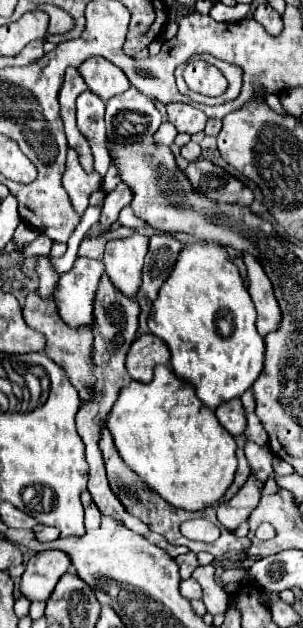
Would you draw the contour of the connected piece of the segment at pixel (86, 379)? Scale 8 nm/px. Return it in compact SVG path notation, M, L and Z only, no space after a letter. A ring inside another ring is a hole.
M38 288L28 292L22 314L24 314L24 320L26 320L26 324L30 328L34 328L34 330L38 330L38 332L42 332L46 336L46 348L44 348L46 356L50 360L54 360L58 366L62 366L68 380L80 392L80 398L88 400L90 388L94 384L94 376L90 374L90 354L92 354L92 332L90 332L90 328L82 328L82 332L74 332L74 328L70 328L58 316L58 306L54 304L54 292L48 298L42 298L38 294Z

